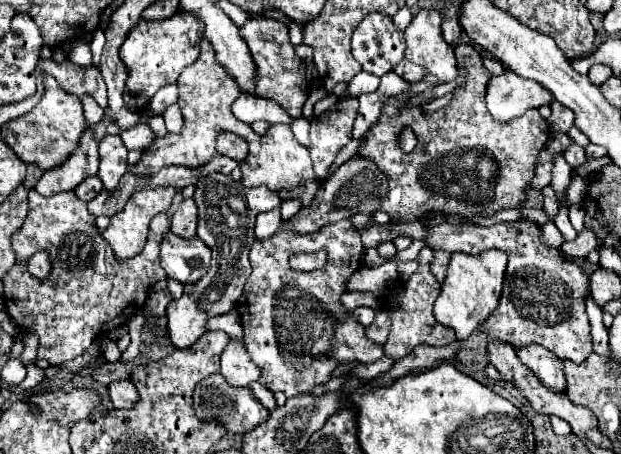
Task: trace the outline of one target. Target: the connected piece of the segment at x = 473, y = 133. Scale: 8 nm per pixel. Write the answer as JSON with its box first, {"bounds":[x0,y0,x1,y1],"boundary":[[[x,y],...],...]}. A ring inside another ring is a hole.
{"bounds":[357,43,549,223],"boundary":[[[459,43],[453,47],[457,65],[461,71],[465,71],[467,79],[465,83],[455,91],[453,99],[437,109],[435,113],[425,113],[421,105],[409,107],[409,99],[417,97],[425,91],[429,91],[429,73],[417,81],[409,83],[409,89],[401,93],[401,97],[393,97],[385,103],[385,109],[381,111],[381,117],[371,125],[365,133],[363,145],[357,149],[357,155],[363,159],[373,161],[389,181],[389,191],[385,199],[379,205],[379,211],[389,213],[391,223],[411,223],[427,217],[429,213],[459,213],[463,217],[475,217],[475,215],[485,215],[491,217],[501,209],[519,209],[525,201],[525,189],[535,173],[535,161],[539,151],[543,149],[545,141],[549,139],[549,127],[545,119],[539,115],[537,109],[531,109],[529,113],[501,123],[491,117],[485,105],[485,89],[489,85],[491,73],[483,67],[481,55],[475,51],[473,45],[469,43]],[[403,129],[411,129],[417,137],[417,149],[411,153],[403,153],[401,147],[397,145],[397,137],[401,135]]]}

